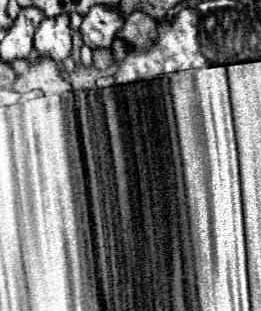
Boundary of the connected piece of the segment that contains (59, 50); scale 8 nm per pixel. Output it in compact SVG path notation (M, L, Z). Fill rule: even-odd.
M54 16L44 18L40 28L34 34L34 48L40 52L40 56L50 56L56 62L62 62L70 56L72 50L72 38L70 38L70 16Z

